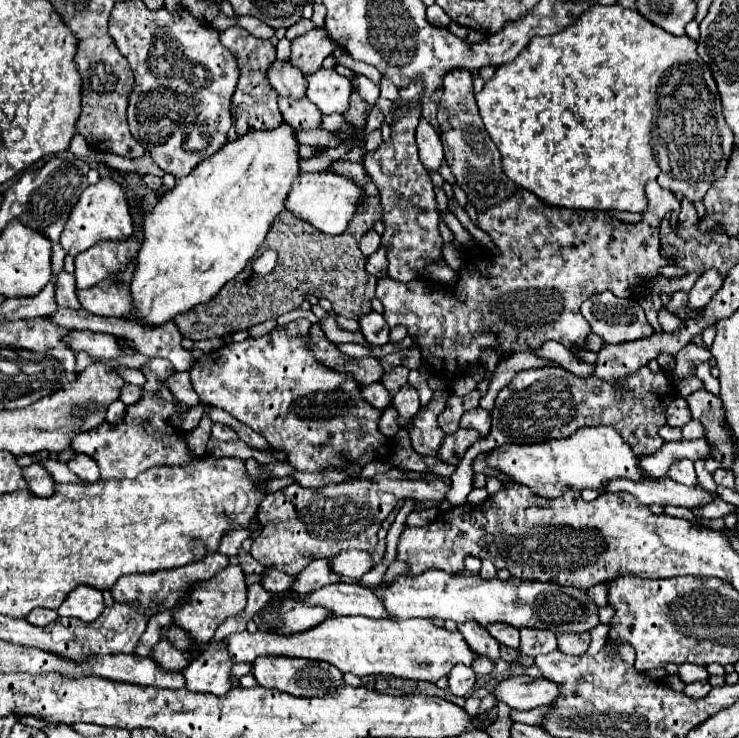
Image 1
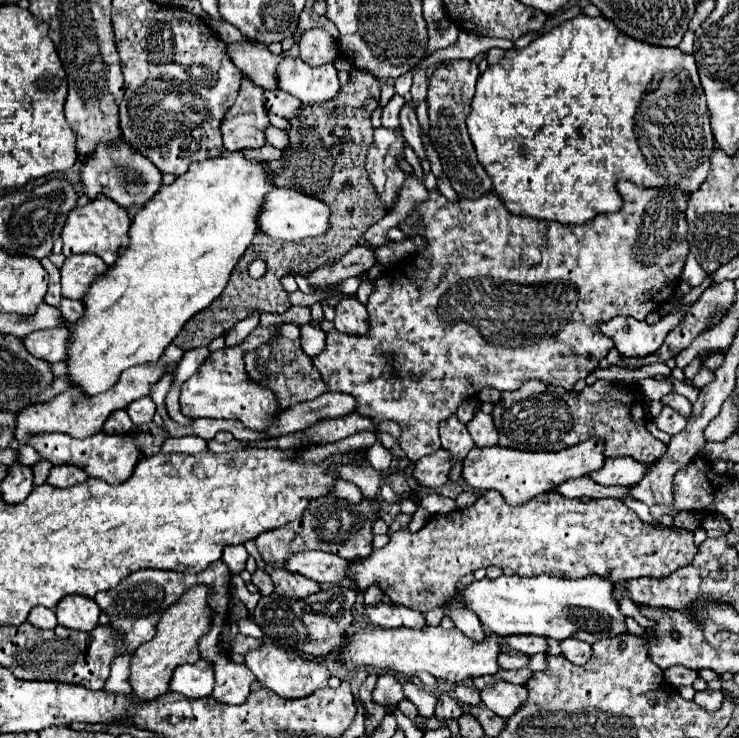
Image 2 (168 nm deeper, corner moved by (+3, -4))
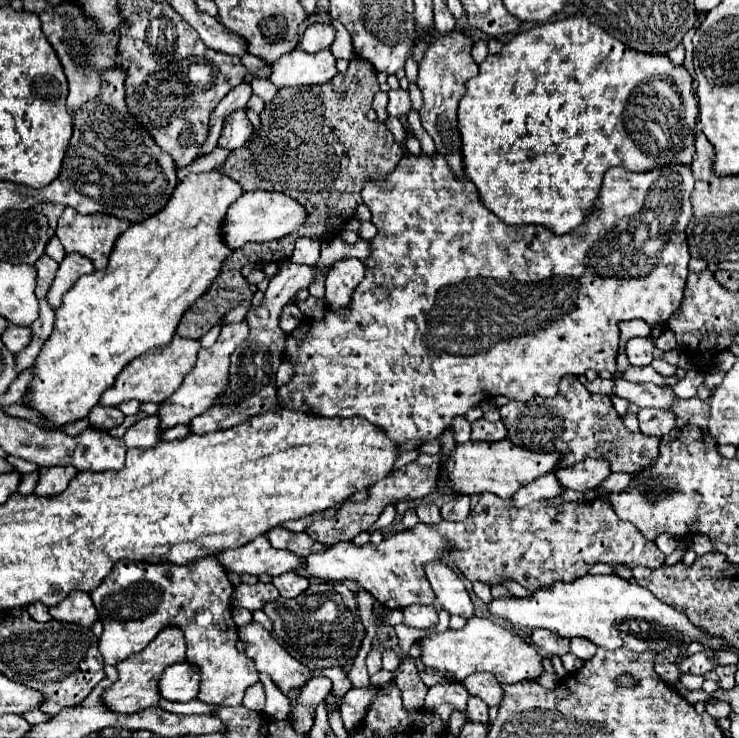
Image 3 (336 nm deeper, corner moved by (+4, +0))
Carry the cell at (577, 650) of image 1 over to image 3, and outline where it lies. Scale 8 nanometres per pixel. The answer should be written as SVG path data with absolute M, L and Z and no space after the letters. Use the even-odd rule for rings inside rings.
M574 637L570 639L570 652L582 660L588 660L596 652L596 644L586 638Z

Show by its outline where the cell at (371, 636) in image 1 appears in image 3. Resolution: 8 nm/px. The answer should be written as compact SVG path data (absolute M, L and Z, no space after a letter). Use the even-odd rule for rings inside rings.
M470 618L464 628L460 630L446 630L442 634L432 634L420 642L416 642L422 650L422 662L440 672L450 672L458 676L458 680L464 680L466 676L474 672L490 672L498 676L496 680L500 684L516 684L524 680L538 680L542 676L542 654L538 650L524 642L518 634L512 630L506 630L498 624L494 624L488 618Z

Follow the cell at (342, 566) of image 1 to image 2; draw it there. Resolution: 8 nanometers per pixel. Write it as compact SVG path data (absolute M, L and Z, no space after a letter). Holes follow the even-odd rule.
M299 552L287 560L287 568L319 582L321 586L335 586L345 584L351 562L329 552Z

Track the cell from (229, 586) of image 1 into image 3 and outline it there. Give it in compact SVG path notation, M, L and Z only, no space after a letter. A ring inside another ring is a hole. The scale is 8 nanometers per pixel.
M164 628L154 642L150 642L142 652L130 656L130 660L124 660L118 664L118 674L120 678L102 692L102 700L108 710L116 714L136 714L142 712L150 706L156 706L160 696L158 696L158 680L164 672L164 668L186 660L186 640L180 630L176 628Z

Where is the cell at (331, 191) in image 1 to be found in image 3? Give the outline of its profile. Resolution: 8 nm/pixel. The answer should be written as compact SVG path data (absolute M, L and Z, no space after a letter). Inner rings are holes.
M244 192L226 212L224 222L222 222L222 240L230 250L240 248L246 242L268 242L268 240L278 240L294 230L298 230L306 222L306 212L304 208L292 200L286 194L278 192Z

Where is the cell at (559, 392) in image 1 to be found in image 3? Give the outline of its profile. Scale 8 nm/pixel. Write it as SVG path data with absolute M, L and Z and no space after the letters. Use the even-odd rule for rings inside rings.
M572 374L566 375L560 380L560 392L554 398L534 398L526 404L510 400L506 406L500 408L500 414L502 414L502 424L506 424L506 428L508 428L510 442L514 442L516 446L528 448L528 450L560 452L560 456L562 456L560 468L568 468L576 462L582 462L584 458L604 458L604 460L608 460L612 472L634 474L634 472L638 472L638 468L646 468L648 464L652 464L652 460L656 460L656 456L658 456L660 438L656 438L656 436L650 438L650 436L630 432L624 426L622 418L612 408L610 398L602 396L602 394L590 394L579 382L577 376Z

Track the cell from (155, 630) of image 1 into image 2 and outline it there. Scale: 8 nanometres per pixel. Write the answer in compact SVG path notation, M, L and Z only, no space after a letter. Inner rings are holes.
M127 652L127 654L121 654L121 656L117 656L113 660L113 664L111 664L111 676L107 678L103 690L107 690L107 692L121 692L121 694L133 692L131 684L129 684L131 656L133 656L133 652Z

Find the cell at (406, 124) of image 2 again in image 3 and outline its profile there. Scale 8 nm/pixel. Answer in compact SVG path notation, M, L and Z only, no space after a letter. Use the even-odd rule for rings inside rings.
M390 90L388 92L388 114L390 116L400 116L400 114L408 114L410 110L410 96L408 90Z

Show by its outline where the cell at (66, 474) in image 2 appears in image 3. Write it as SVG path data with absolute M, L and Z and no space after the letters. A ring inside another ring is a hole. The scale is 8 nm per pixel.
M66 466L66 468L40 468L40 478L38 478L38 484L36 484L36 490L34 494L36 496L56 496L60 492L66 490L66 486L70 484L72 476L76 474L76 470L72 466Z

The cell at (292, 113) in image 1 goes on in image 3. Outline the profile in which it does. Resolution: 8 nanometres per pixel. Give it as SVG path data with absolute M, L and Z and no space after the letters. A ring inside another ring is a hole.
M254 78L250 82L250 86L252 86L252 92L256 96L260 96L264 102L270 102L276 96L276 92L278 92L278 88L270 80L262 80L262 78Z

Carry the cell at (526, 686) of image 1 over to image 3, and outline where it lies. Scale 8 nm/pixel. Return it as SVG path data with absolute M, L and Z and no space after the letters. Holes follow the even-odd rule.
M478 672L470 674L468 678L462 680L470 696L478 696L484 700L488 706L498 706L498 700L502 700L502 690L496 680L496 676L490 676L488 672Z

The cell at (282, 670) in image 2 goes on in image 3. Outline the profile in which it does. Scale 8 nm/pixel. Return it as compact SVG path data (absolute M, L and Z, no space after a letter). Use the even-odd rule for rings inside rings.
M250 622L238 628L240 640L246 644L246 656L254 660L258 672L272 676L278 688L286 694L290 688L304 686L310 678L310 670L294 660L258 622Z

